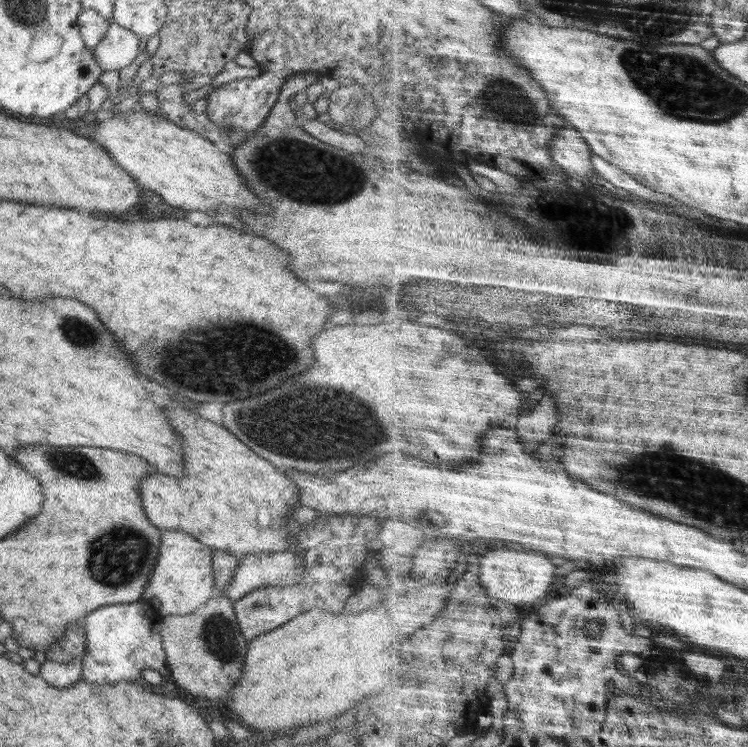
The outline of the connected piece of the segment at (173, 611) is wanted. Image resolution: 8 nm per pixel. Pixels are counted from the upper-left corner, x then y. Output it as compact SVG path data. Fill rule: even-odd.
M163 529L161 532L160 554L142 598L158 598L161 604L158 611L163 617L195 613L209 598L216 595L212 566L214 548L176 529Z

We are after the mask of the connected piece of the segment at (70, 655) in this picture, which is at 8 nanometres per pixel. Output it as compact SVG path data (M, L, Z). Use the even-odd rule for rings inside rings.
M82 622L69 624L57 643L45 650L48 659L59 663L69 663L73 658L81 660L84 652L86 652L85 628Z

